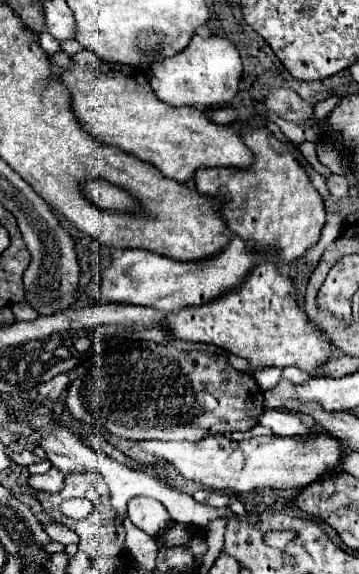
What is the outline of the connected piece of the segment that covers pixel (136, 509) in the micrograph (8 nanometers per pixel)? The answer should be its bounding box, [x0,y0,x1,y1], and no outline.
[128,497,173,539]

